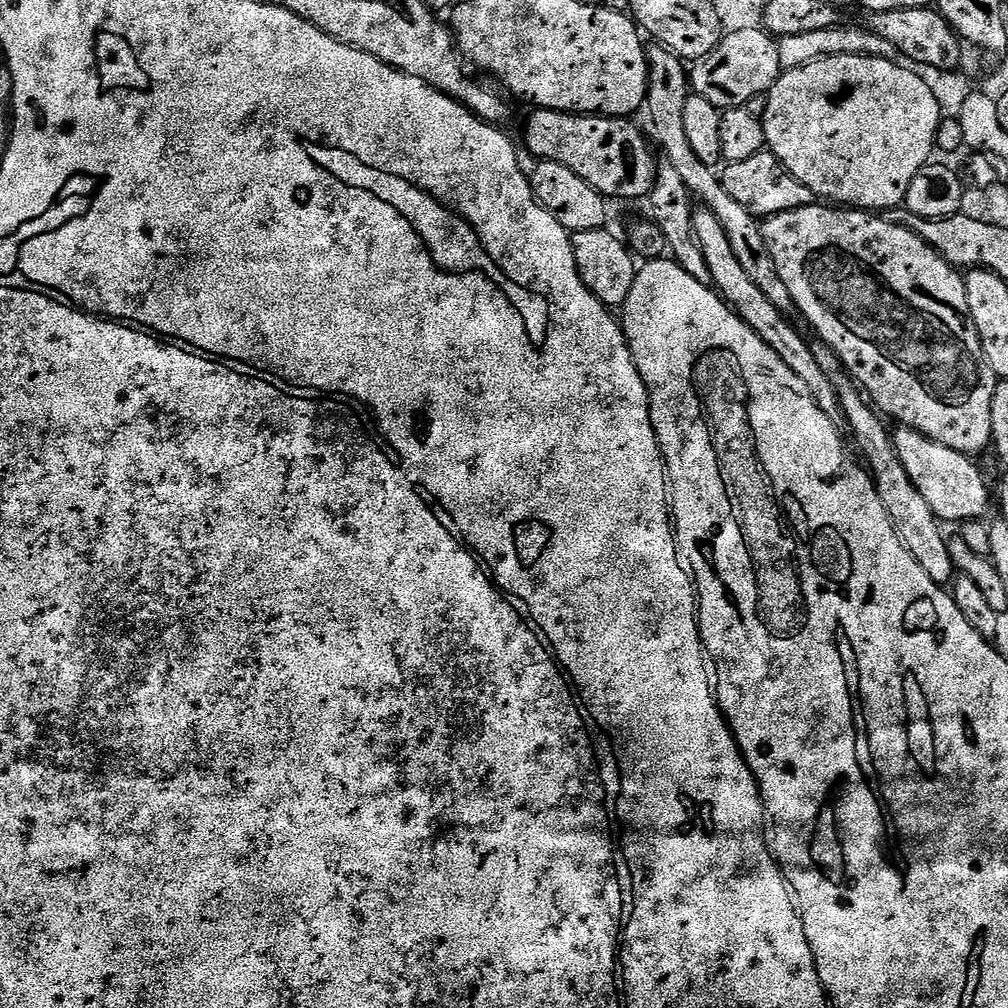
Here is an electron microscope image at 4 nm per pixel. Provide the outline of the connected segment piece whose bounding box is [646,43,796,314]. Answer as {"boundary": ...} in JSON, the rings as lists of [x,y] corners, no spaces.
{"boundary":[[[653,43],[647,49],[648,53],[648,99],[646,101],[646,113],[652,119],[652,128],[656,131],[655,143],[660,143],[659,151],[663,159],[668,160],[678,170],[678,175],[682,177],[682,182],[692,191],[705,207],[709,208],[722,222],[722,230],[726,230],[726,238],[730,238],[730,247],[734,249],[734,254],[738,258],[738,263],[742,270],[750,277],[750,282],[770,298],[773,306],[778,306],[778,310],[785,314],[796,312],[794,298],[790,298],[790,290],[786,290],[786,282],[782,282],[782,277],[778,275],[778,266],[774,266],[774,258],[770,255],[770,246],[766,246],[764,229],[761,221],[746,206],[741,206],[726,194],[721,177],[717,169],[711,164],[702,162],[698,154],[694,154],[694,149],[690,147],[690,141],[686,138],[686,129],[682,122],[686,111],[686,102],[690,95],[690,72],[685,61],[679,56],[675,56],[668,48],[663,48],[660,44]]]}

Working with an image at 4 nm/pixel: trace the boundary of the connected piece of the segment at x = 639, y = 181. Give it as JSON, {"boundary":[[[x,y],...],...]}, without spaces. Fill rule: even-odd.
{"boundary":[[[536,108],[536,109],[535,109],[535,111],[533,111],[533,113],[534,113],[534,114],[533,114],[533,116],[532,116],[532,117],[530,117],[530,118],[529,118],[529,120],[528,120],[528,125],[526,125],[526,126],[525,126],[525,128],[524,128],[524,144],[525,144],[525,146],[526,146],[526,147],[528,147],[528,148],[529,148],[529,150],[530,150],[530,151],[532,151],[532,152],[533,152],[533,154],[534,154],[534,155],[536,155],[536,157],[535,157],[535,159],[536,159],[536,160],[537,160],[537,161],[541,161],[541,160],[553,160],[553,161],[554,161],[554,162],[562,162],[562,166],[570,166],[570,170],[574,170],[574,174],[578,174],[578,178],[582,178],[582,179],[583,179],[583,180],[585,180],[585,181],[586,181],[586,182],[590,182],[590,186],[594,186],[594,190],[598,190],[598,191],[599,191],[599,192],[601,192],[601,193],[602,193],[602,194],[603,194],[603,196],[605,196],[605,198],[611,198],[611,199],[612,199],[612,200],[613,200],[613,201],[615,201],[615,200],[614,200],[614,199],[616,199],[616,200],[640,200],[640,199],[642,199],[642,198],[643,198],[643,196],[644,196],[644,199],[645,199],[645,197],[647,197],[647,196],[648,196],[648,195],[649,195],[649,193],[651,193],[651,191],[652,191],[652,187],[653,187],[653,186],[654,186],[654,182],[655,182],[655,181],[656,181],[656,165],[657,165],[657,163],[658,163],[658,156],[657,156],[657,153],[656,153],[656,152],[655,152],[655,151],[654,151],[654,148],[653,148],[653,145],[652,145],[652,144],[651,144],[651,143],[650,143],[650,140],[649,140],[649,144],[650,144],[650,145],[648,145],[648,140],[647,140],[647,138],[646,138],[646,137],[644,137],[644,136],[643,136],[643,134],[642,134],[642,133],[640,133],[640,128],[639,128],[639,126],[638,126],[638,125],[636,125],[636,124],[631,124],[631,123],[632,123],[632,122],[633,122],[633,121],[632,121],[632,120],[631,120],[631,119],[628,119],[628,118],[621,118],[621,117],[619,117],[619,116],[597,116],[597,115],[595,115],[595,114],[581,114],[581,113],[579,113],[579,112],[559,112],[559,111],[558,111],[558,110],[550,110],[550,109],[549,109],[549,108]]]}

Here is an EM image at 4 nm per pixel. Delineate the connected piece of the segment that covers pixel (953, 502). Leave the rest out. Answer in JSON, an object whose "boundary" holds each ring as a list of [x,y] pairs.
{"boundary":[[[903,426],[895,429],[892,441],[902,466],[906,466],[906,474],[910,474],[910,482],[914,482],[922,498],[926,498],[937,520],[963,522],[987,517],[988,484],[973,457],[950,450],[950,446],[942,446],[921,432]]]}

